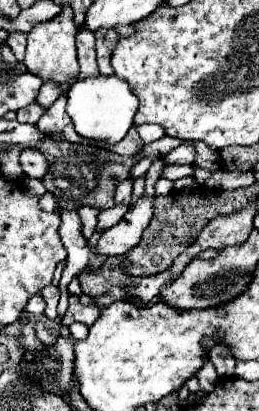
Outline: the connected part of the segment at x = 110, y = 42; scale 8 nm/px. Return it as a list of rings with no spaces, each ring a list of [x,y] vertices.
[[[100,28],[94,32],[96,34],[96,58],[98,58],[98,68],[100,74],[110,76],[112,74],[112,66],[110,66],[110,56],[116,48],[116,40],[118,40],[118,32],[110,30],[110,28]]]

